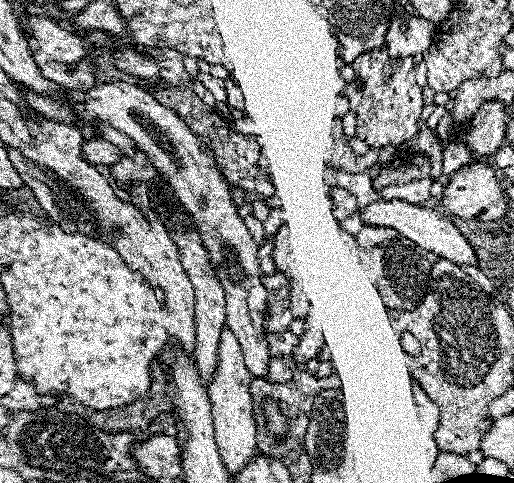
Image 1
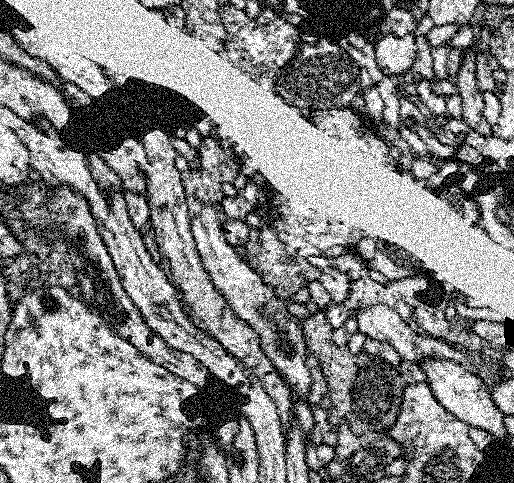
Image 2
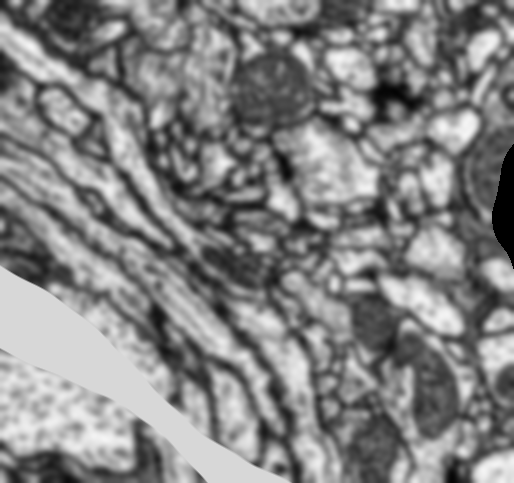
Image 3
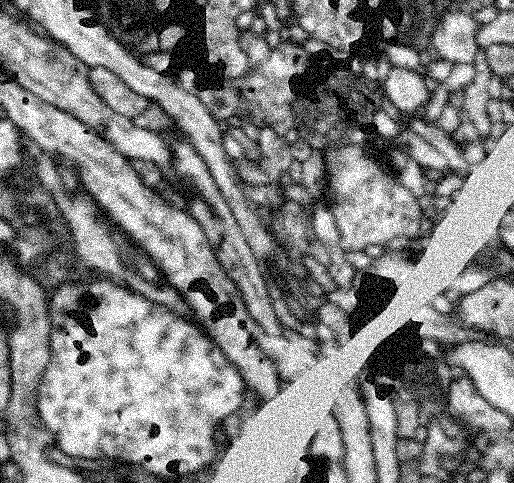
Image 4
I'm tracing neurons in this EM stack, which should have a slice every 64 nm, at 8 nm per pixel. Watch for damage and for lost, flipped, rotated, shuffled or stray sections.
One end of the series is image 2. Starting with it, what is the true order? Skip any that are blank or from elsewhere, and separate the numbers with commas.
2, 4, 3, 1

